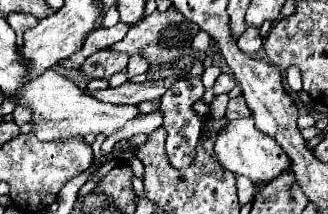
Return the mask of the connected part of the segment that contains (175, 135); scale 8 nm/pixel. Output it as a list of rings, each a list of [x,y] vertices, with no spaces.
[[[196,75],[196,77],[190,77],[190,79],[180,79],[180,81],[176,81],[176,83],[162,95],[160,111],[164,113],[164,129],[168,131],[166,153],[168,153],[170,163],[172,163],[176,169],[186,169],[186,167],[192,163],[188,151],[194,151],[196,141],[198,141],[198,135],[200,135],[200,129],[202,129],[202,121],[200,121],[200,117],[194,113],[192,105],[194,105],[194,101],[198,101],[198,99],[204,95],[204,91],[206,91],[206,89],[204,89],[204,85],[202,85],[202,79],[200,79],[200,75]]]

